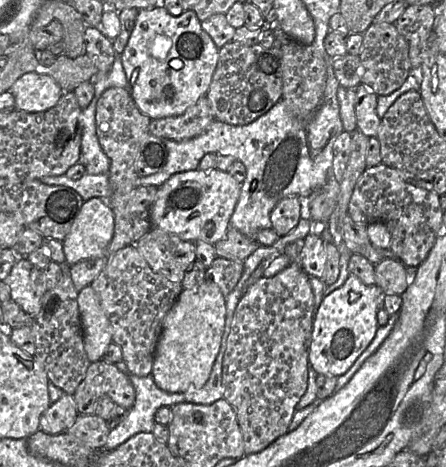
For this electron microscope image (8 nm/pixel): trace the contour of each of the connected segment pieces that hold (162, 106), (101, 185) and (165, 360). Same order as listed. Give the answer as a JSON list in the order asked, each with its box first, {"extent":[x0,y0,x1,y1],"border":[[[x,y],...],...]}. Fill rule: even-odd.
[{"extent":[120,6,219,120],"border":[[[163,6],[139,10],[127,45],[120,55],[128,90],[139,110],[151,120],[178,116],[207,94],[219,59],[219,48],[201,27],[196,13],[184,10],[179,16],[171,15]]]},{"extent":[39,174,112,202],"border":[[[85,174],[78,180],[72,180],[66,175],[45,176],[39,180],[46,185],[69,187],[75,190],[84,202],[94,197],[108,201],[112,194],[108,174]]]},{"extent":[153,281,226,393],"border":[[[212,281],[191,289],[182,289],[166,314],[153,362],[155,384],[169,393],[200,389],[208,380],[218,355],[226,319],[225,296]]]}]

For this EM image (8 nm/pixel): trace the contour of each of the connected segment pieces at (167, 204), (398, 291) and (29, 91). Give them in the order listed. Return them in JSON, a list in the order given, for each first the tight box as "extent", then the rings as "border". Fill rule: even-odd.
[{"extent":[150,168,242,244],"border":[[[217,168],[176,173],[158,188],[156,200],[151,206],[150,216],[153,228],[175,234],[186,241],[205,241],[215,244],[222,239],[230,227],[230,219],[237,205],[241,186],[242,183],[237,182],[227,171]]]},{"extent":[374,258,410,295],"border":[[[386,258],[374,265],[376,285],[384,294],[402,295],[410,284],[410,271],[396,258]]]},{"extent":[8,72,64,113],"border":[[[35,72],[23,74],[8,91],[15,99],[15,109],[32,113],[52,108],[64,93],[52,77]]]}]

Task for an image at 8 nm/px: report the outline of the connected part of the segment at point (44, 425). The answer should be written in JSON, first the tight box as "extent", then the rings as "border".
{"extent":[39,393,77,435],"border":[[[65,393],[58,401],[51,403],[42,414],[39,429],[50,435],[60,434],[72,427],[77,417],[74,397]]]}

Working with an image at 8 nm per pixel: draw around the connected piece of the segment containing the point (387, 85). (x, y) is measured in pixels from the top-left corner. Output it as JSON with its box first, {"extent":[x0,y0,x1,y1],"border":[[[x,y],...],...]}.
{"extent":[359,22,412,96],"border":[[[373,22],[363,34],[359,57],[362,65],[361,83],[369,87],[377,96],[389,95],[399,89],[412,69],[409,45],[394,23]]]}

